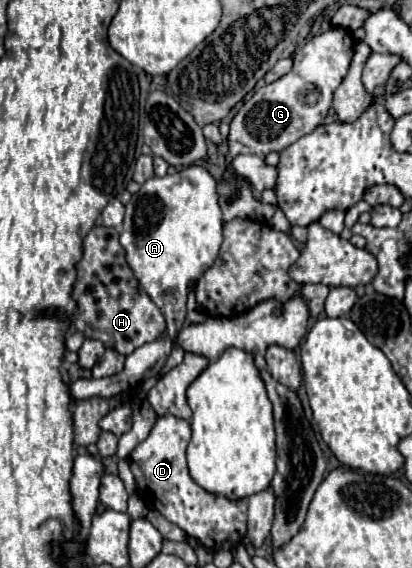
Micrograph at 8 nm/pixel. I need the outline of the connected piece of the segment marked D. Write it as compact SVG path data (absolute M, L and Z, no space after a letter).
M174 415L158 417L148 437L130 453L130 467L138 483L138 495L148 505L158 509L166 519L180 525L186 535L198 539L210 551L234 549L246 535L246 505L248 501L230 501L206 493L188 473L186 441L190 441L190 423L174 419Z

